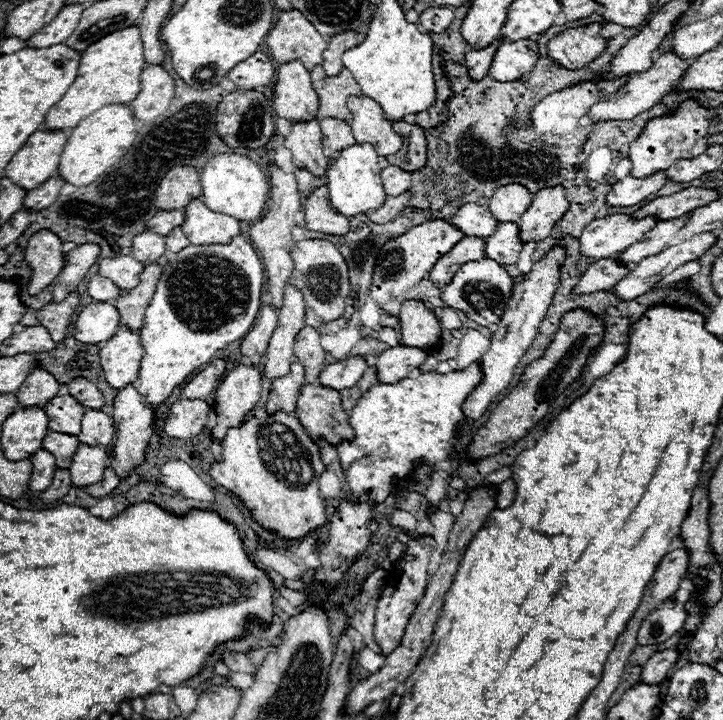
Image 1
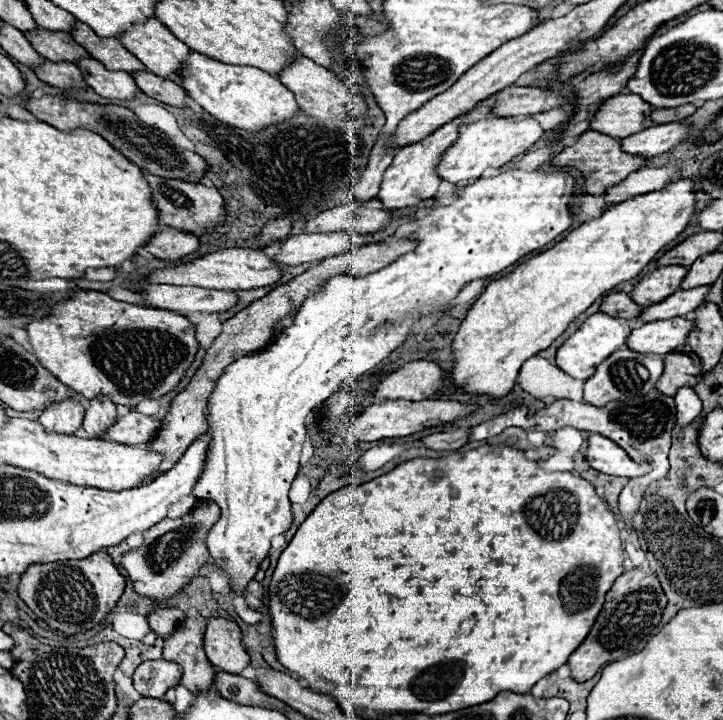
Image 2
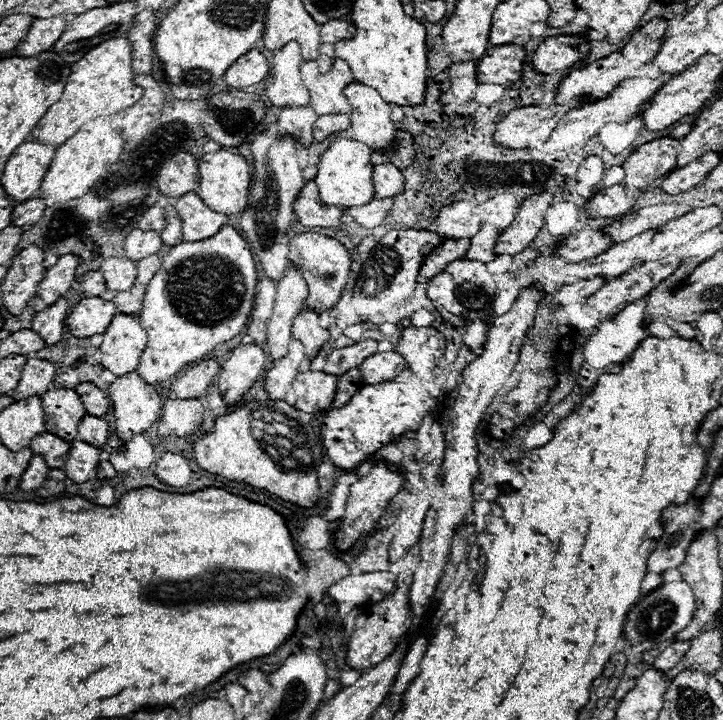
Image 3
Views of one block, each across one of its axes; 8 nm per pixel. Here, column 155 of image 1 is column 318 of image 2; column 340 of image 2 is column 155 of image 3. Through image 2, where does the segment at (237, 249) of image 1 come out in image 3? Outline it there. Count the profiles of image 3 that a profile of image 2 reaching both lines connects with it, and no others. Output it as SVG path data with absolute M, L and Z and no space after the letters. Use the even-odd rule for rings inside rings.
M222 226L214 234L214 238L206 238L200 242L182 242L180 246L172 246L168 256L162 258L160 272L146 286L144 306L138 316L138 322L148 334L148 344L136 368L136 372L140 372L140 378L156 386L176 376L184 366L202 360L204 354L210 354L220 342L232 340L234 336L244 332L254 306L256 282L258 276L254 256L248 248L248 242L232 226Z

